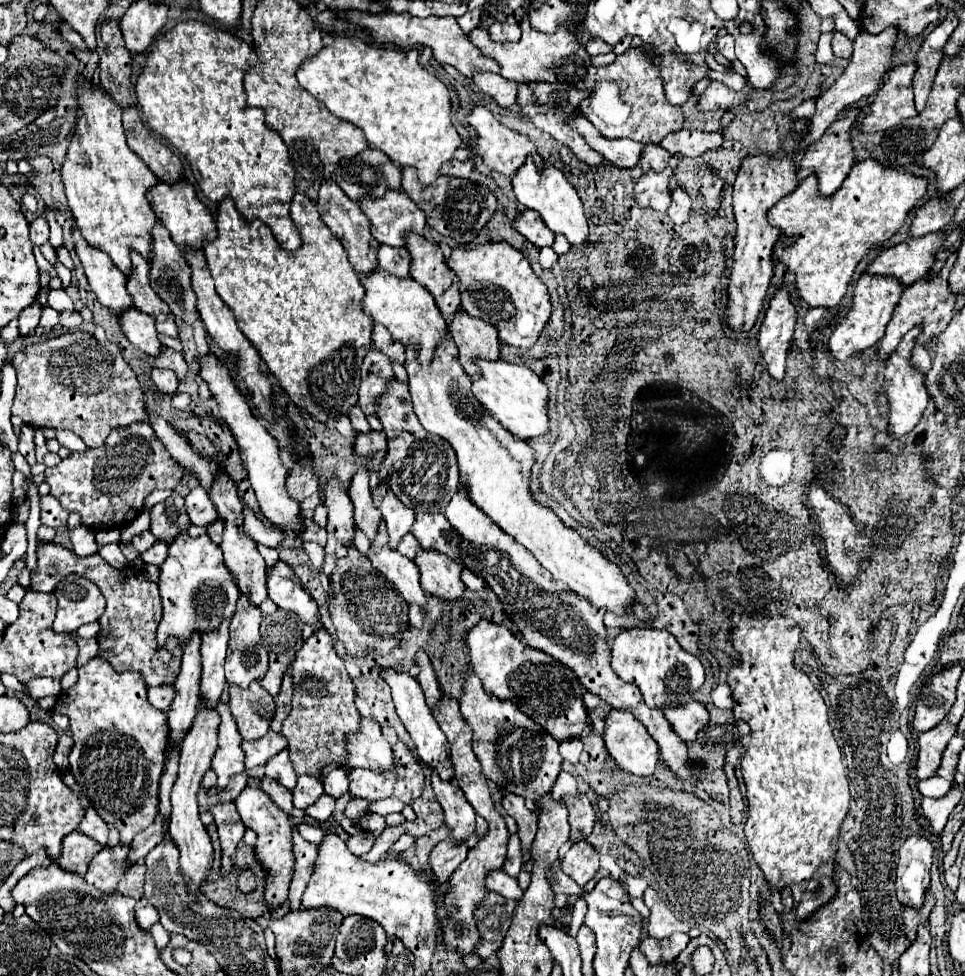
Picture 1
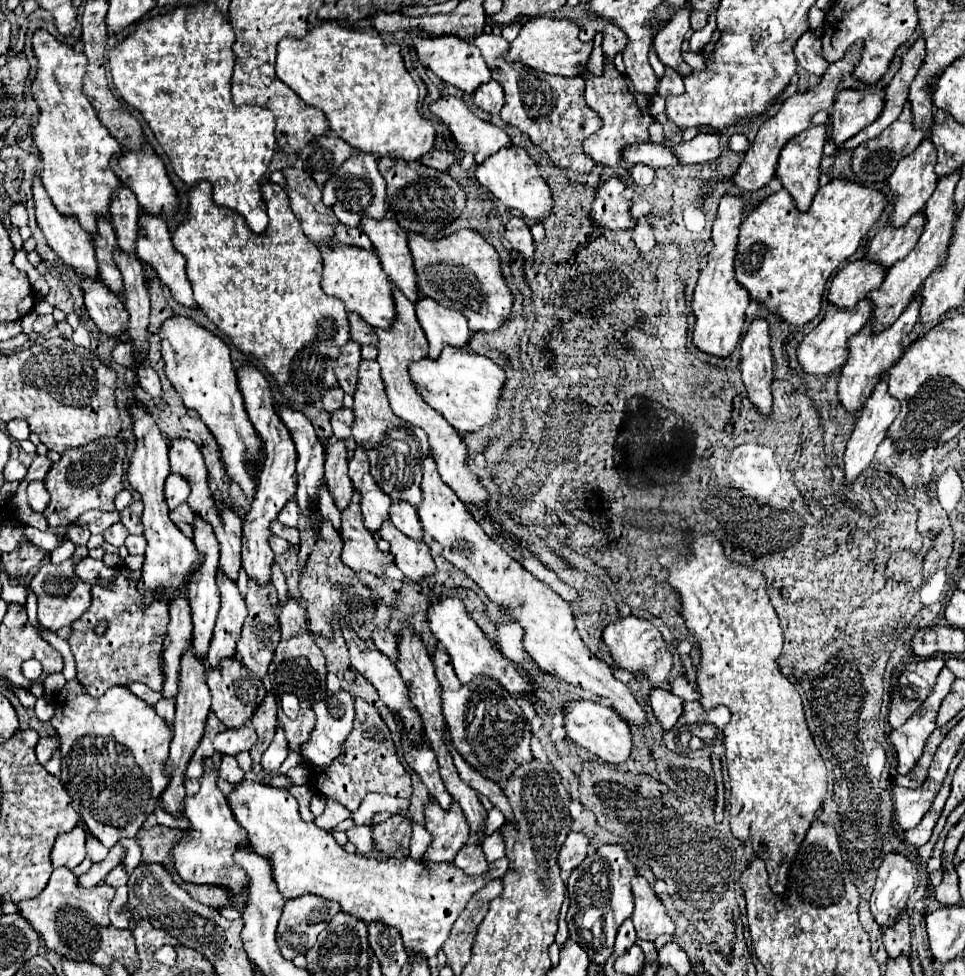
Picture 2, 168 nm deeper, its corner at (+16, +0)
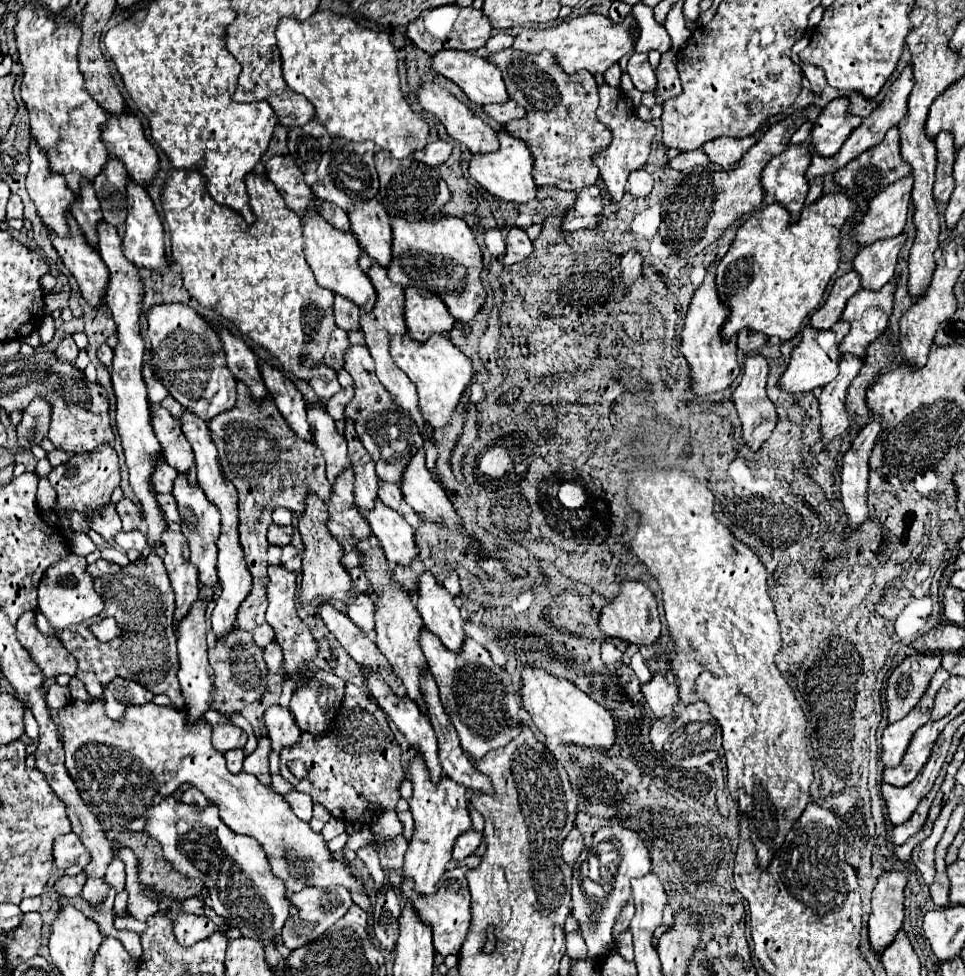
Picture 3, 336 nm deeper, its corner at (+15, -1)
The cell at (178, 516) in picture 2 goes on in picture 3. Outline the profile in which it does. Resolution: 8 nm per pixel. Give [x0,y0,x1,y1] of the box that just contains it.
[155,493,179,523]

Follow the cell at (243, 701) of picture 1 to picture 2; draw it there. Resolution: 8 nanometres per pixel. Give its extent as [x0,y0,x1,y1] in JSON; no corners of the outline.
[206,658,266,728]

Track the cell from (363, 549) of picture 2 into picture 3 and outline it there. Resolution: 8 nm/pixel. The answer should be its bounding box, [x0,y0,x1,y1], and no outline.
[325,467,369,543]

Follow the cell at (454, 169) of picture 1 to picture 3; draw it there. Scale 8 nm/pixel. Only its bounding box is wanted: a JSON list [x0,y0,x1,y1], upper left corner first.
[413,141,451,167]

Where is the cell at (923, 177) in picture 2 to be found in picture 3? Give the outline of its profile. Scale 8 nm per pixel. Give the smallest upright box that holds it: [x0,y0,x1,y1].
[851,175,913,247]

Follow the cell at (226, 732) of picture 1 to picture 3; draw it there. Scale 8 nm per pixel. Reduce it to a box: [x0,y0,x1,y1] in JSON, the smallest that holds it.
[143,796,297,943]

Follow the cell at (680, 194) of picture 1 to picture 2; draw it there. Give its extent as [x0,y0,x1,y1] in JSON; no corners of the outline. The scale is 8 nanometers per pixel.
[634,214,656,252]

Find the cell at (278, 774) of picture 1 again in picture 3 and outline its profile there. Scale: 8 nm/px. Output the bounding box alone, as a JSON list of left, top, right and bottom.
[265,705,301,751]

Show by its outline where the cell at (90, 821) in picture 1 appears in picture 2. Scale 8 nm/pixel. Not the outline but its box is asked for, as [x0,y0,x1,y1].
[86,836,108,862]

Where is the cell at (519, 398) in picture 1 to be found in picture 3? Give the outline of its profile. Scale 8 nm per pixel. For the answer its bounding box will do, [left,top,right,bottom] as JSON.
[389,335,473,427]

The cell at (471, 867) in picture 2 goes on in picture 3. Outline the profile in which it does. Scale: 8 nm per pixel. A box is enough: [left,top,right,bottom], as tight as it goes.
[453,829,483,859]

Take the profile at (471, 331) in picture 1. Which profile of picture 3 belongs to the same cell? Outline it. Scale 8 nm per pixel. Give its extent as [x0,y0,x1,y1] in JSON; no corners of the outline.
[405,287,455,339]

